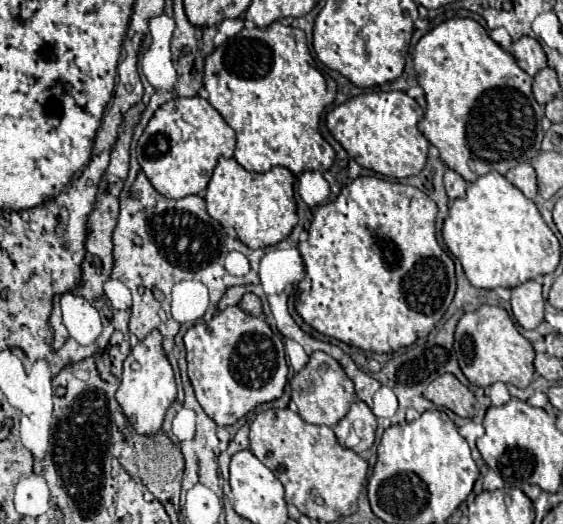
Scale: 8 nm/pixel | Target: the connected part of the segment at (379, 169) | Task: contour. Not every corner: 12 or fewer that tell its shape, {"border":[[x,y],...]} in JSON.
{"border":[[364,93],[328,113],[334,139],[386,177],[418,175],[430,143],[406,93]]}

